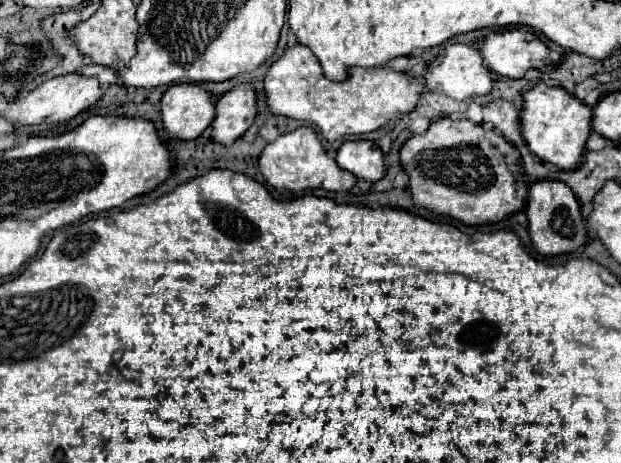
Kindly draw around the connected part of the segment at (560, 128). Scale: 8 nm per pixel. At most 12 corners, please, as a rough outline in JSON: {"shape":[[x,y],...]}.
{"shape":[[539,82],[525,92],[529,150],[563,170],[583,162],[593,110]]}

